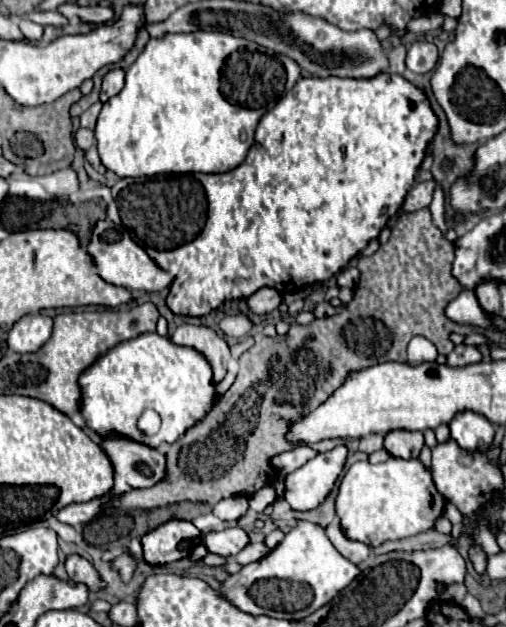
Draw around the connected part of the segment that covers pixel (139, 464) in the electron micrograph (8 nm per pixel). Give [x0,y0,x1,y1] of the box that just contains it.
[101,435,165,487]

